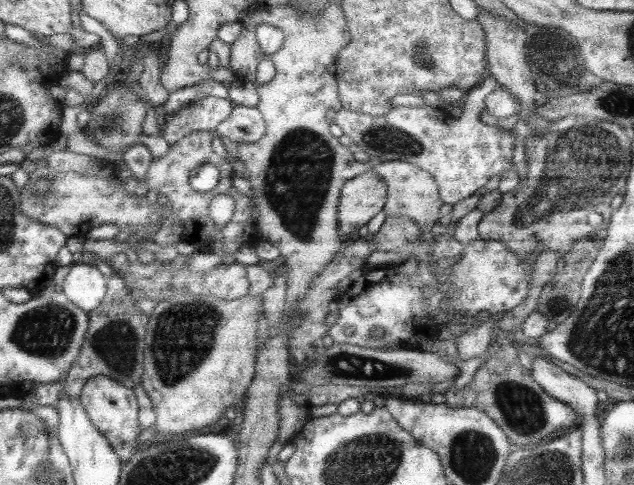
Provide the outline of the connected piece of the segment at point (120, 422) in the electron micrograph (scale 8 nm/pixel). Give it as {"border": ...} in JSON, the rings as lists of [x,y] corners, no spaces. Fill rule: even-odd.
{"border":[[[93,376],[83,385],[78,400],[91,425],[108,441],[113,453],[124,463],[135,452],[135,439],[142,431],[137,422],[138,406],[132,390],[107,376]]]}

